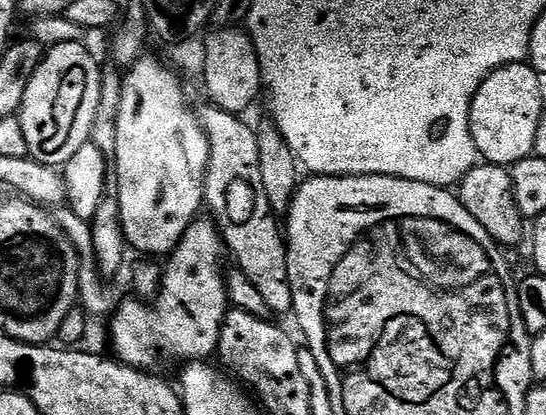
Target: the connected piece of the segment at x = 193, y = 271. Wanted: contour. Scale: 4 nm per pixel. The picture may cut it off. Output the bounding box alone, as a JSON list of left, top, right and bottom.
[110,217,228,369]

